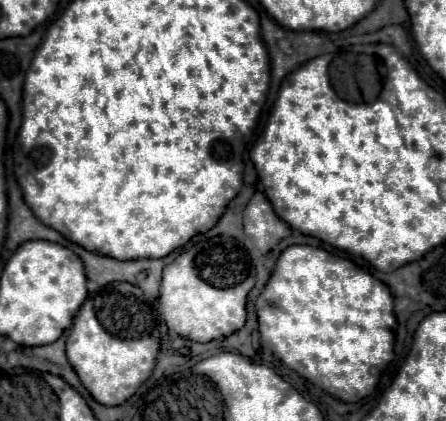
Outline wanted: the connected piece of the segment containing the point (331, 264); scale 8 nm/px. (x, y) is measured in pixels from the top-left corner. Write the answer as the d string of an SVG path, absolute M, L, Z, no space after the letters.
M288 246L280 254L264 292L256 300L256 314L262 342L288 368L342 402L358 402L372 393L380 380L374 377L381 377L381 370L388 369L396 358L394 333L396 337L398 323L394 318L394 300L388 286L352 260L332 256L322 248Z

